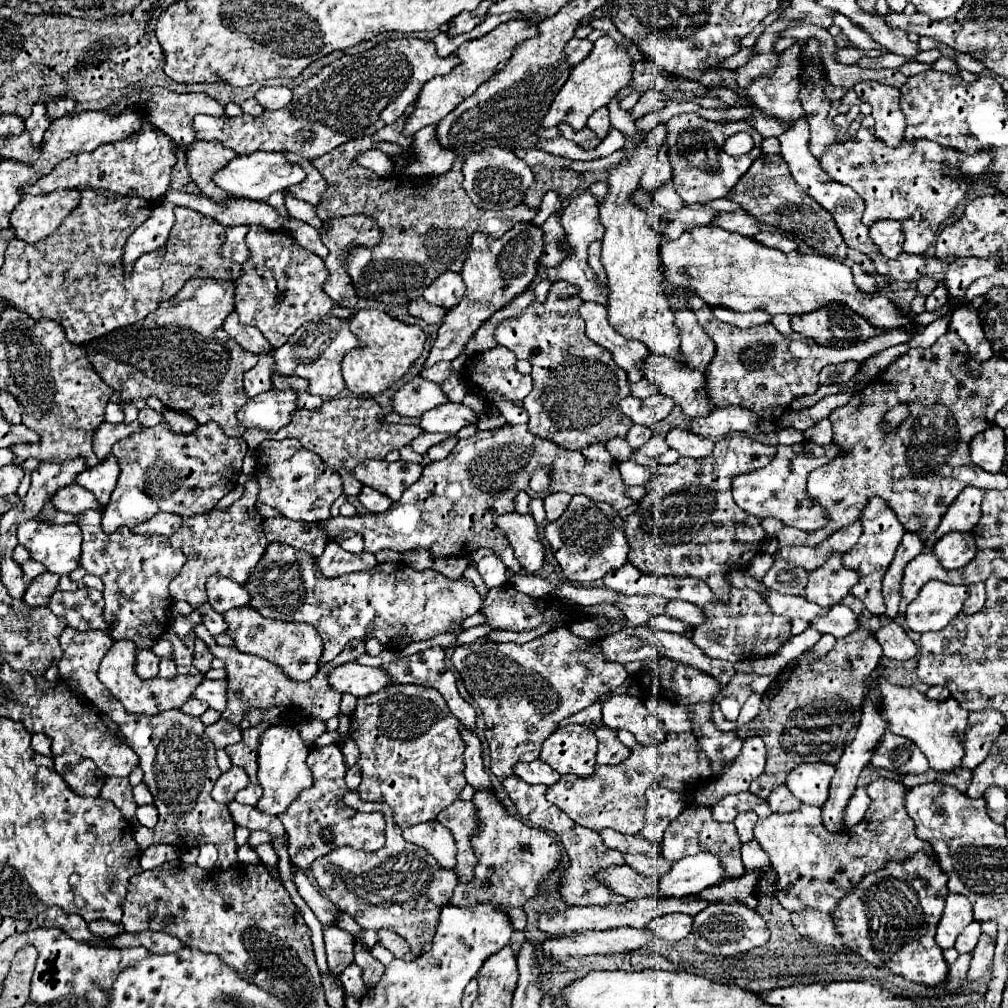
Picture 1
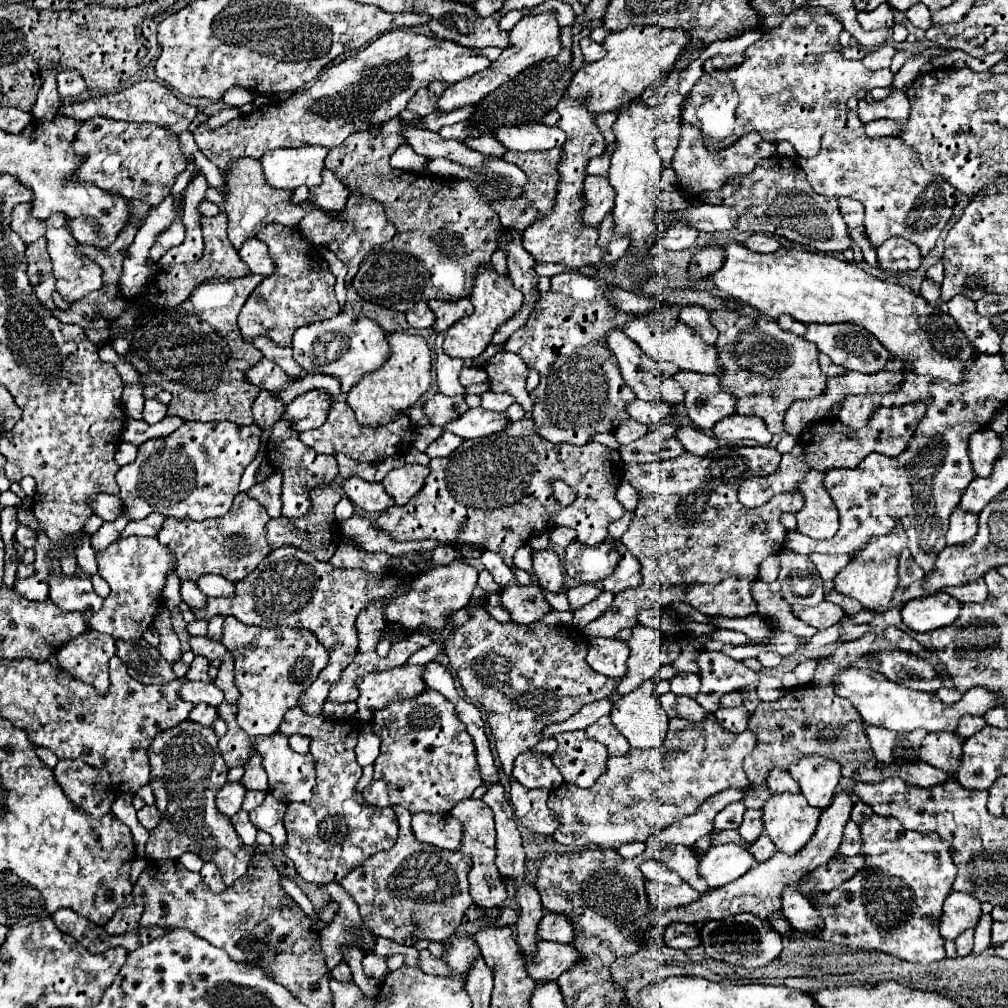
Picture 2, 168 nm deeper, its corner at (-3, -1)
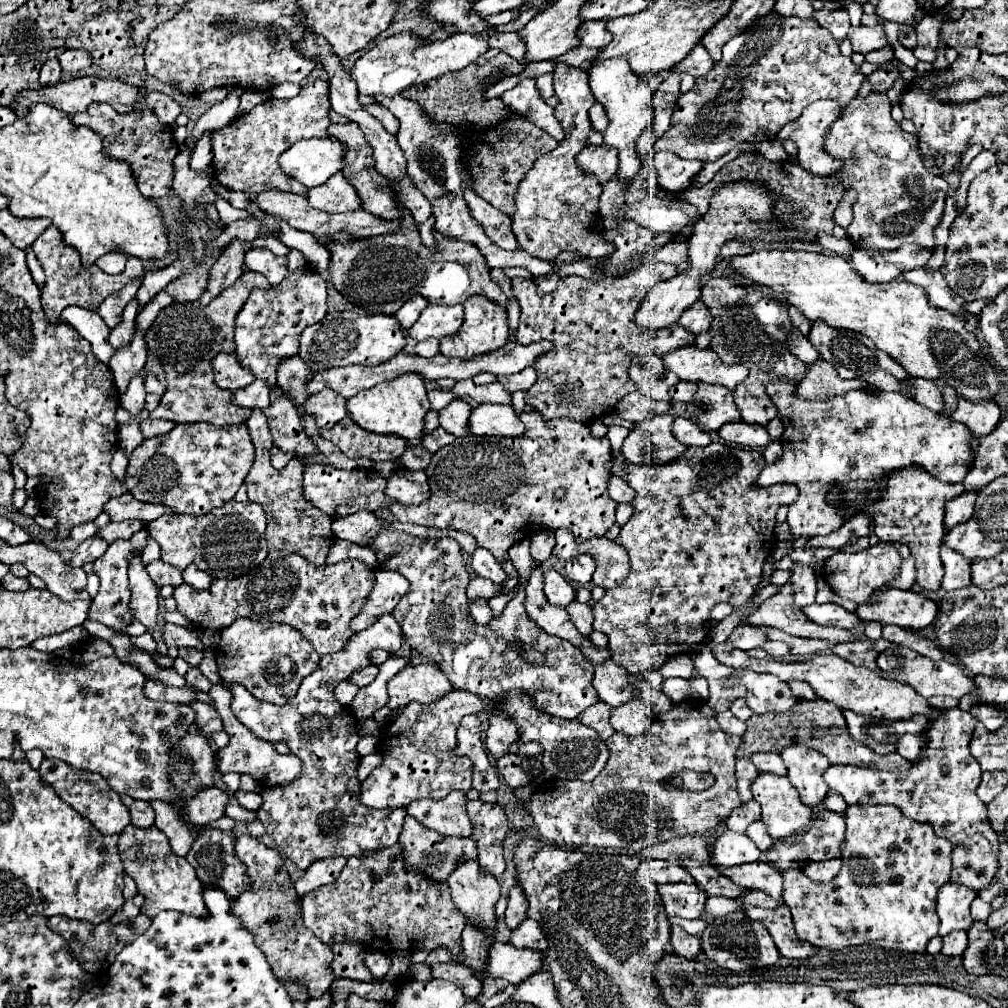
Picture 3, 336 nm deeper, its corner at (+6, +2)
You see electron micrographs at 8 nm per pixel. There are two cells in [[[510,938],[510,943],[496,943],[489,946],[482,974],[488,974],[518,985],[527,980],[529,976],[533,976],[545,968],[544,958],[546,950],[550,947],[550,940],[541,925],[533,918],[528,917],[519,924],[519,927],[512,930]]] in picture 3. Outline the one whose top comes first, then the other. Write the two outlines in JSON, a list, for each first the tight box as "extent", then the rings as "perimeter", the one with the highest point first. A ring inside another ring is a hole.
[{"extent":[510,918,550,953],"perimeter":[[[526,918],[519,927],[512,930],[510,943],[516,948],[531,948],[546,953],[550,940],[543,928],[533,918]]]},{"extent":[482,943,546,984],"perimeter":[[[511,943],[489,946],[482,974],[522,984],[529,976],[545,968],[546,953],[531,948],[516,948]]]}]

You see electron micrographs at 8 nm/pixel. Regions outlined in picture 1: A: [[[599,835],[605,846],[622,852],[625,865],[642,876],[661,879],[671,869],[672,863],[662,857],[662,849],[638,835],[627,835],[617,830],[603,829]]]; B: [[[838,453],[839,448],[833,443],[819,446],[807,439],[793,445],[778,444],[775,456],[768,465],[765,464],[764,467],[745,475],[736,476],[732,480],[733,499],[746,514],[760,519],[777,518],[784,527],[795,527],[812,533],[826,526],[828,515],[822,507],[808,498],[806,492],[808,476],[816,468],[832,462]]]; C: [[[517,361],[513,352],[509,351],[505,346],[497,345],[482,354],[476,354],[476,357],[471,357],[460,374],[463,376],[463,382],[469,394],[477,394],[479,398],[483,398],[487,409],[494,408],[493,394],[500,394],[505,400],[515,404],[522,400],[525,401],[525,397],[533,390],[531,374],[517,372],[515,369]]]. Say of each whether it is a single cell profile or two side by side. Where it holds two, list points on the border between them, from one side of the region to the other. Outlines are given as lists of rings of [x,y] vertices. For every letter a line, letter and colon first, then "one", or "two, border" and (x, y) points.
A: two, border (622, 853), (642, 853), (661, 855)
B: one
C: one

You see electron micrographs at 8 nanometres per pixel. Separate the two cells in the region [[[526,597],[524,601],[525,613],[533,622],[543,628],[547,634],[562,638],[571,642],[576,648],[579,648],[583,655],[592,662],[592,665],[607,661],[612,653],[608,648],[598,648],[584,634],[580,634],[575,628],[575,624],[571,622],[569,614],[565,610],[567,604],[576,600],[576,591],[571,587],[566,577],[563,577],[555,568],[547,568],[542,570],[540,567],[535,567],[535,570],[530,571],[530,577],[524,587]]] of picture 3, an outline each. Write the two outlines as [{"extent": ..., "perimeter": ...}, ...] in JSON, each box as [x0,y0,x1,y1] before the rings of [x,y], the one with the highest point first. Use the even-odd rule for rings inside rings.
[{"extent":[524,567,612,665],"perimeter":[[[535,567],[535,570],[530,571],[530,577],[524,587],[524,607],[527,616],[547,634],[567,640],[579,648],[592,665],[607,661],[612,655],[609,649],[596,647],[587,636],[577,631],[565,607],[556,607],[547,600],[543,572],[542,568]]]},{"extent":[543,568,576,607],"perimeter":[[[547,568],[543,572],[544,593],[547,600],[556,607],[565,607],[576,600],[576,591],[571,587],[566,577],[555,568]]]}]

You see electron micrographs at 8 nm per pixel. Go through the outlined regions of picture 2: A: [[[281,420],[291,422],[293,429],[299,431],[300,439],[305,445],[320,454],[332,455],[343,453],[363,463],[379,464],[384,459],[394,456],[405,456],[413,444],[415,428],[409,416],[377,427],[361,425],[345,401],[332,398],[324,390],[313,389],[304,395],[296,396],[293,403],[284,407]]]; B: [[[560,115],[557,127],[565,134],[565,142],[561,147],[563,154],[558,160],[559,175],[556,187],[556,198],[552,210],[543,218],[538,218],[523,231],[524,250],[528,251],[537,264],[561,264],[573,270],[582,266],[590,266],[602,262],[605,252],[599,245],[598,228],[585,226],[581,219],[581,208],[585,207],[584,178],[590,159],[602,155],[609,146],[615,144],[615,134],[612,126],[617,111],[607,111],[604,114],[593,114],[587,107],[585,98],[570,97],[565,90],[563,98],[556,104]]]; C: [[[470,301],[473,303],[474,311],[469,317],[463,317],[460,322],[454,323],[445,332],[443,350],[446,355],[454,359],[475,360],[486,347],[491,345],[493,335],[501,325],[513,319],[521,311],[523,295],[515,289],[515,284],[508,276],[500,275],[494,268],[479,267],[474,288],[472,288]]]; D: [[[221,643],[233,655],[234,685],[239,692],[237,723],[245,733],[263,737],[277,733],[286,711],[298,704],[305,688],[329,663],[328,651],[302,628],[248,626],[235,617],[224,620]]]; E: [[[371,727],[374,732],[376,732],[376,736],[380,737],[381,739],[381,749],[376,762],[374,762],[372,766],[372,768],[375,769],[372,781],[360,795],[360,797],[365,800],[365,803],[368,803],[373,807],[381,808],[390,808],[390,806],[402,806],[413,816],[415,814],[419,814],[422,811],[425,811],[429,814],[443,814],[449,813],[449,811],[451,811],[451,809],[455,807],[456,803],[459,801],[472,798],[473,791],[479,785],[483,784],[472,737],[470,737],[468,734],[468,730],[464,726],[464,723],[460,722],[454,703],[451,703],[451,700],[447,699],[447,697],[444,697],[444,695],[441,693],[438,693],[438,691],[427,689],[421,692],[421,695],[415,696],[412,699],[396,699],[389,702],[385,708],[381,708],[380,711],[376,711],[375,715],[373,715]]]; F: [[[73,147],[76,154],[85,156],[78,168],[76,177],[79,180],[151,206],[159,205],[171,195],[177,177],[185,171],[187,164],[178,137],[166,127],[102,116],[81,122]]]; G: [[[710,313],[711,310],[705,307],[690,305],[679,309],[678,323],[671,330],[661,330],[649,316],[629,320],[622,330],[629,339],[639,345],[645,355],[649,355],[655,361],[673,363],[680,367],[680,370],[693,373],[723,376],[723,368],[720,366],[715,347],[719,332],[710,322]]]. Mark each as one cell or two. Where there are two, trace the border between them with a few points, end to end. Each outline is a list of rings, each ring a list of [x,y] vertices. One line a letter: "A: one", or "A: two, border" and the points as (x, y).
A: two, border (336, 399), (320, 426), (299, 432)
B: two, border (597, 114), (595, 119), (596, 126), (605, 142), (609, 145)
C: one
D: one
E: one
F: one
G: two, border (678, 320), (687, 324), (706, 342), (714, 345)

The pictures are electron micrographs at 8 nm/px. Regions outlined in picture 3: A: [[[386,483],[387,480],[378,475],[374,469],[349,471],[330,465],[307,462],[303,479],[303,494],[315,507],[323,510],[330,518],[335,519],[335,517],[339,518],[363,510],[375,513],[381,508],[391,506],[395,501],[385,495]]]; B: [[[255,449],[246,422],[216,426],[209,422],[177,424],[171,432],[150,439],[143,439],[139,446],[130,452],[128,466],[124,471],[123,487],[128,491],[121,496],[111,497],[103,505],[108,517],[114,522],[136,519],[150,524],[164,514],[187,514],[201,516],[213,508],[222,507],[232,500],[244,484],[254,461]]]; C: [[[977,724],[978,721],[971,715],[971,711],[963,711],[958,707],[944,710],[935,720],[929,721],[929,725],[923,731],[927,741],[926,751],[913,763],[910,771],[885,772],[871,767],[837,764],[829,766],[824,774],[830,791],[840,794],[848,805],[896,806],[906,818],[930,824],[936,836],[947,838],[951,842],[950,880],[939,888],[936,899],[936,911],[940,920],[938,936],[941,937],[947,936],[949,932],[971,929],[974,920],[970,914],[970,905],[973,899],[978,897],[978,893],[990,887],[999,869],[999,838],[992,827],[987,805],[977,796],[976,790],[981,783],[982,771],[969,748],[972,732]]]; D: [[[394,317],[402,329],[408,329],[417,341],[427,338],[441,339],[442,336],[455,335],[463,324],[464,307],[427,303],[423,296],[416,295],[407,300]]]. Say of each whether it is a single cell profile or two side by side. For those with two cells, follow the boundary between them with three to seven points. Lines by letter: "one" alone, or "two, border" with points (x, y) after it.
A: one
B: two, border (128, 490), (135, 498), (144, 502), (161, 503), (172, 512)
C: two, border (949, 882), (961, 884), (978, 892)
D: two, border (428, 303), (415, 321), (407, 328)

